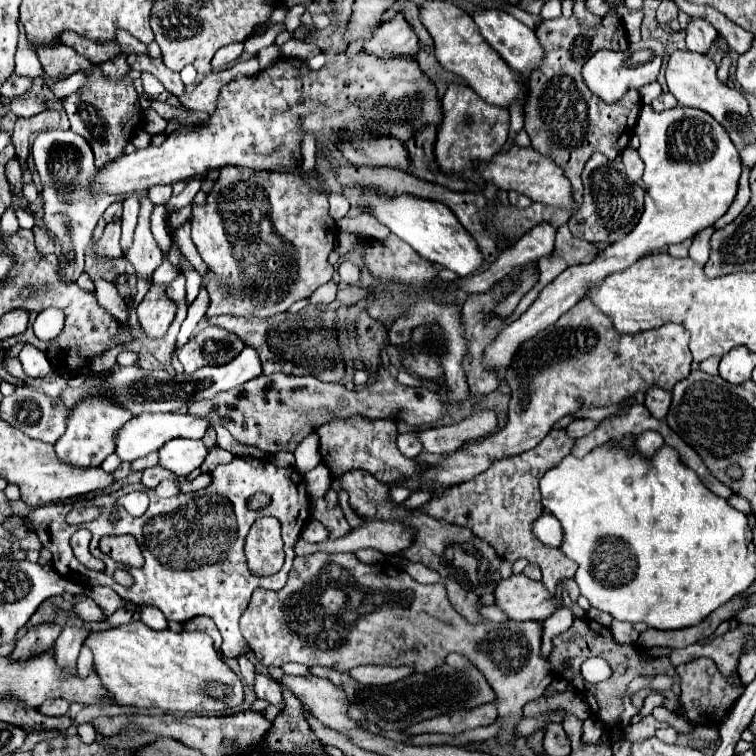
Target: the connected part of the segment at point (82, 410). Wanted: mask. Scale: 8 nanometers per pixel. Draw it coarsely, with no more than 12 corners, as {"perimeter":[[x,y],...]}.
{"perimeter":[[83,400],[55,444],[75,468],[101,466],[131,412]]}

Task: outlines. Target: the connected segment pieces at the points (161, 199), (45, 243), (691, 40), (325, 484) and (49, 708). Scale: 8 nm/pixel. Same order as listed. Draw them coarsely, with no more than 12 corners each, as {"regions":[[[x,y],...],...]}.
{"regions":[[[153,186],[149,200],[165,204],[171,198],[171,186]],[[39,226],[35,232],[35,248],[39,256],[53,252],[53,240]],[[701,18],[685,28],[687,50],[705,54],[717,30]],[[325,466],[305,474],[309,496],[325,498],[331,474]],[[49,698],[39,712],[63,716],[71,702],[65,698]]]}

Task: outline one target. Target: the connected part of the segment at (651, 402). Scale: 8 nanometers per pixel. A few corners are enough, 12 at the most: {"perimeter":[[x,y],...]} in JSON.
{"perimeter":[[651,386],[643,402],[655,418],[665,418],[671,392]]}

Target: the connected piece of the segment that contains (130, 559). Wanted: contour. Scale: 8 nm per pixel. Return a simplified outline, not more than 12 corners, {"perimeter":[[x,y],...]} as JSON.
{"perimeter":[[105,536],[99,548],[129,568],[143,566],[133,536]]}

